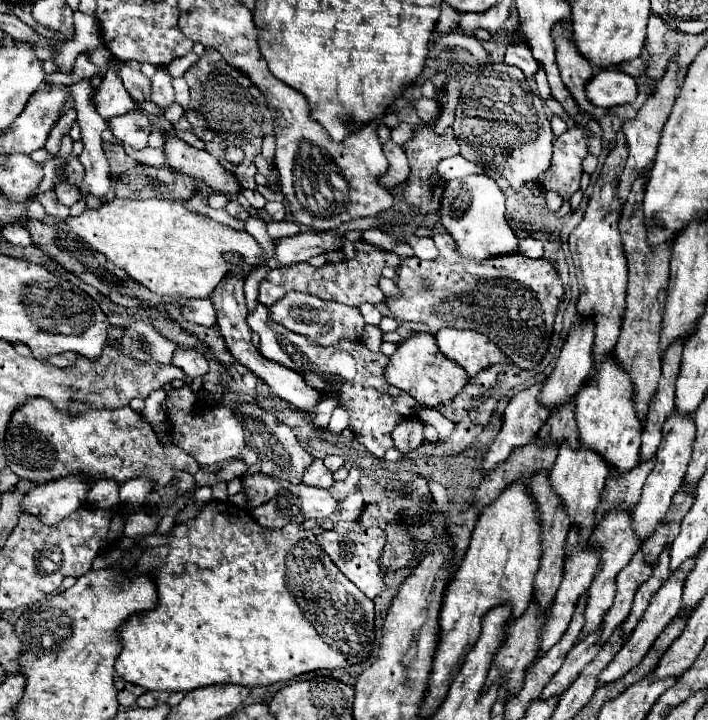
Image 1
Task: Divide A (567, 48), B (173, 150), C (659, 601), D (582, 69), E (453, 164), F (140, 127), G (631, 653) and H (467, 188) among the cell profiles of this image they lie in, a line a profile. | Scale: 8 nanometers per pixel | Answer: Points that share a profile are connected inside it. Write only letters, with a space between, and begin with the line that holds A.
A D
B
C G
E
F
H

